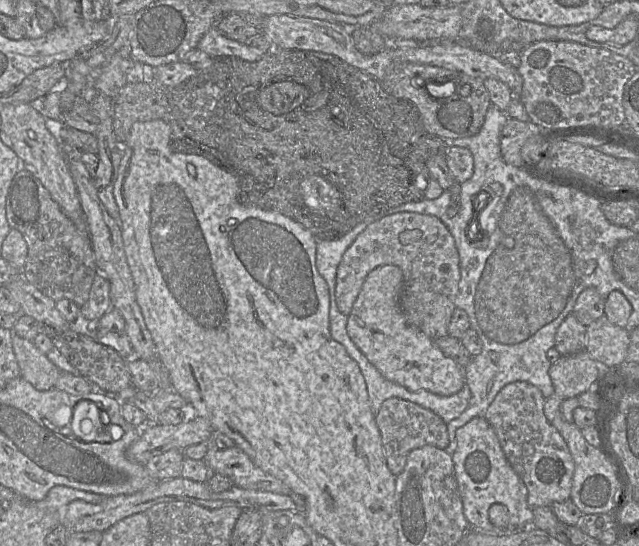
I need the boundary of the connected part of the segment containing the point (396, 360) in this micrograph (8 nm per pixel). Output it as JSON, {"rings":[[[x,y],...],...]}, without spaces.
{"rings":[[[383,265],[372,270],[348,316],[348,335],[387,380],[411,391],[428,390],[442,396],[453,395],[466,383],[463,368],[446,356],[433,339],[407,321],[400,306],[402,287],[403,274],[399,267]]]}

